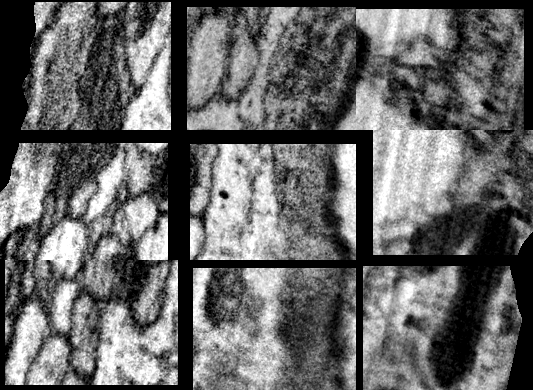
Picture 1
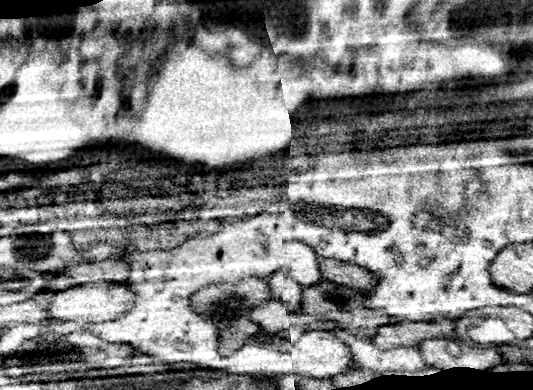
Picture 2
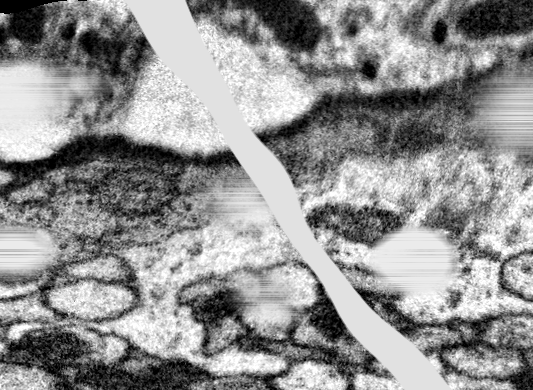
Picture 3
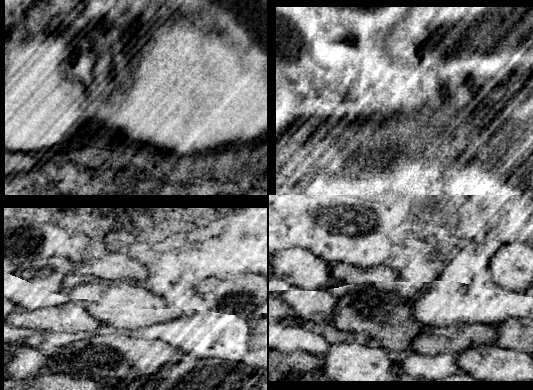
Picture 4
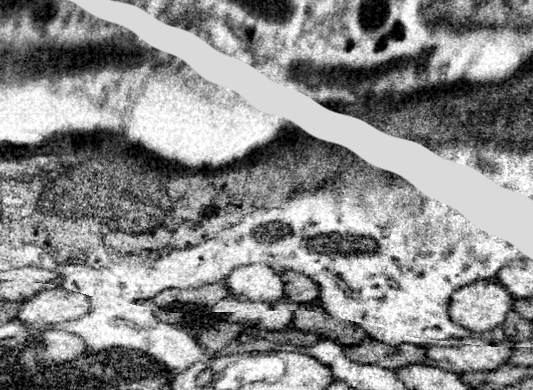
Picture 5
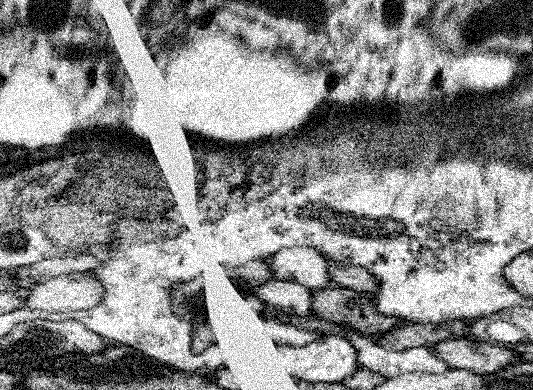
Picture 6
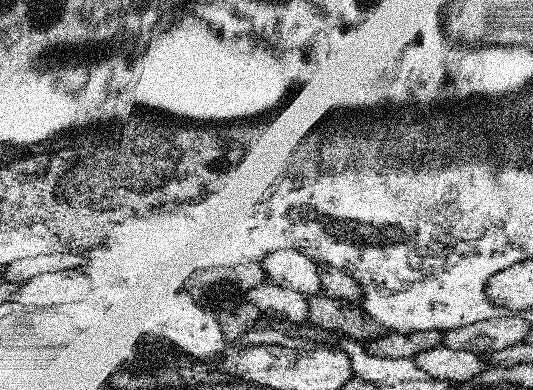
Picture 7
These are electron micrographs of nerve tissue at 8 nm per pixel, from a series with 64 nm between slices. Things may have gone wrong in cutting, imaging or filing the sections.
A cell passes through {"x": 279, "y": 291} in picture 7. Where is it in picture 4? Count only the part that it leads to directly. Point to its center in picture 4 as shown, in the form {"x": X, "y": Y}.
{"x": 309, "y": 302}

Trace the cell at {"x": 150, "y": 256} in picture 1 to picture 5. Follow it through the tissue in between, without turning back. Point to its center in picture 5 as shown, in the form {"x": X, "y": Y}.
{"x": 251, "y": 283}

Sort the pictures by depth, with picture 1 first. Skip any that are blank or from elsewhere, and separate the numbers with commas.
1, 4, 3, 2, 6, 7, 5

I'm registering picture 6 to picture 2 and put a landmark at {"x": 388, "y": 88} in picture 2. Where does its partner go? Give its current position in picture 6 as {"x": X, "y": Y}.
{"x": 397, "y": 98}

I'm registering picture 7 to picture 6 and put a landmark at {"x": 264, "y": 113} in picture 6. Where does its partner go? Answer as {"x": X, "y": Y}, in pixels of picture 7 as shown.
{"x": 235, "y": 96}

